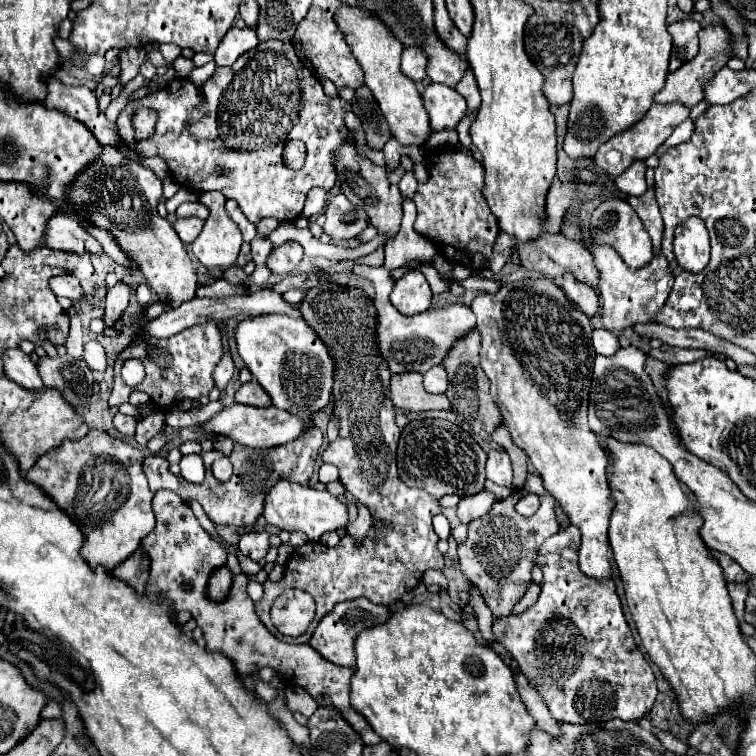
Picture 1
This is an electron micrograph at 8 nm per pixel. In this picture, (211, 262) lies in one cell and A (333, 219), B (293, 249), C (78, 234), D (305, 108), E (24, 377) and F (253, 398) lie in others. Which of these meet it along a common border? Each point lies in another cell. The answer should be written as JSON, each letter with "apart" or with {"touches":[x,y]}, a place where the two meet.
{"A":"apart","B":"apart","C":"apart","D":{"touches":[215,190]},"E":"apart","F":"apart"}

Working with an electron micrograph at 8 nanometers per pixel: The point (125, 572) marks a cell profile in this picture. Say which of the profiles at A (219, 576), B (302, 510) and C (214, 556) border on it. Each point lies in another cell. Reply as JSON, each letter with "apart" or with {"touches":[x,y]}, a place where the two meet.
{"A":"apart","B":"apart","C":{"touches":[149,566]}}

